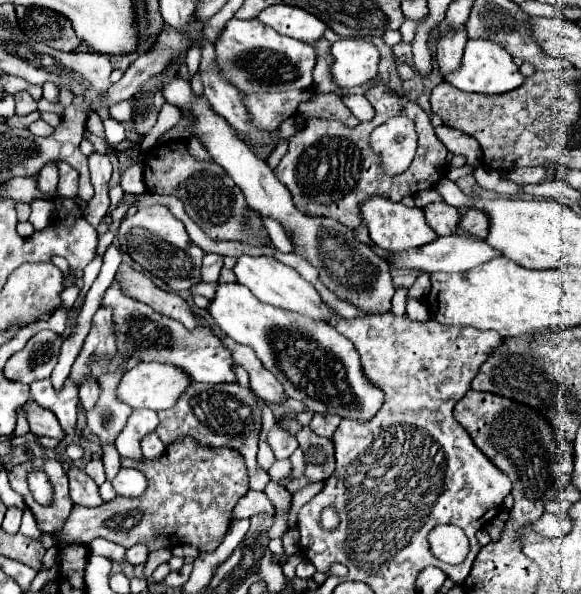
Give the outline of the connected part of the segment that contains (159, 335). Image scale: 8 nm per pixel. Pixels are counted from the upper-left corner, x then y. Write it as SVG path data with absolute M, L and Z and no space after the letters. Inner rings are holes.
M113 284L111 288L107 288L105 298L103 298L103 306L111 306L113 308L113 320L117 324L117 348L119 350L127 350L127 354L131 356L139 356L143 362L167 362L173 366L181 366L183 370L187 370L187 374L191 374L193 382L207 382L207 384L221 384L221 382L237 382L235 376L235 362L231 352L227 350L227 346L223 346L223 342L213 334L209 322L205 318L201 318L199 314L195 314L197 318L197 328L195 330L187 330L181 322L163 316L155 310L151 310L147 304L137 302L133 298L127 298L121 290L119 284Z

